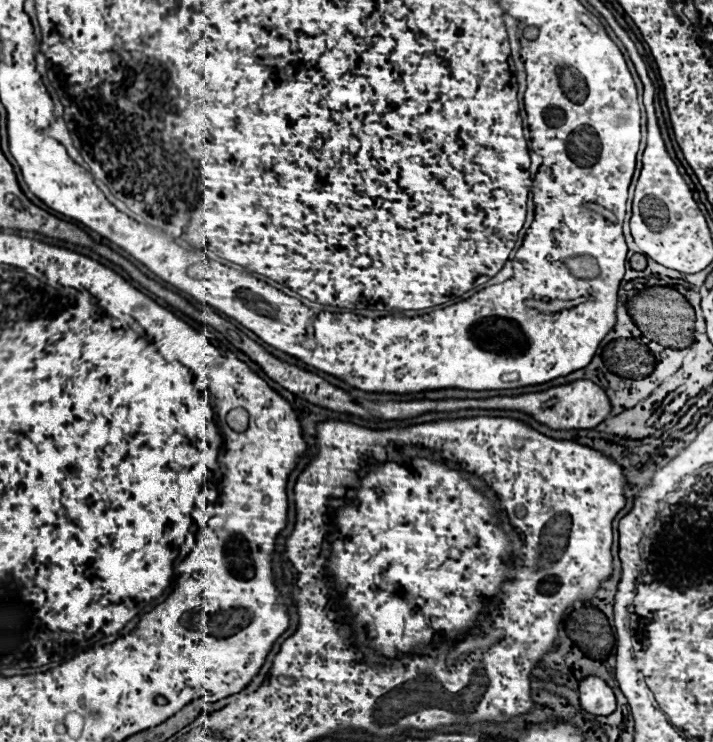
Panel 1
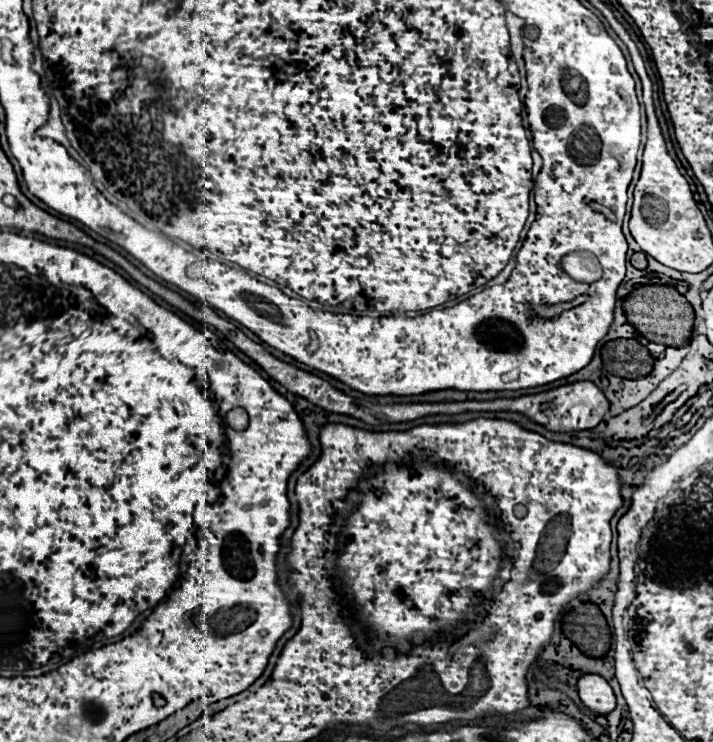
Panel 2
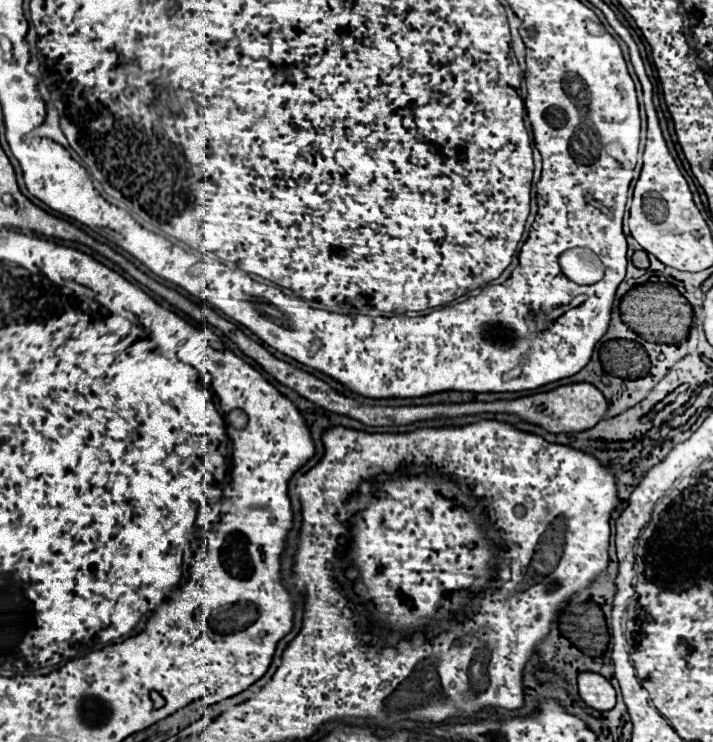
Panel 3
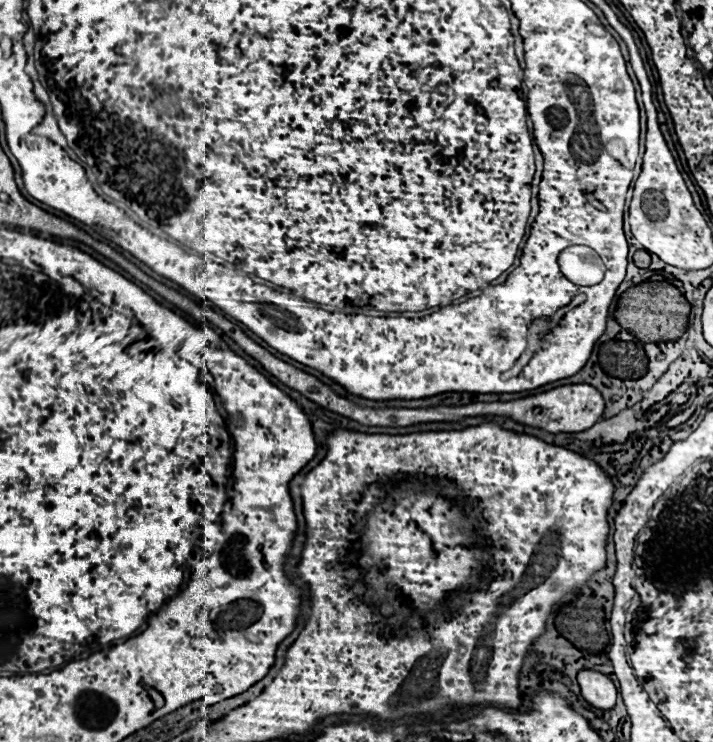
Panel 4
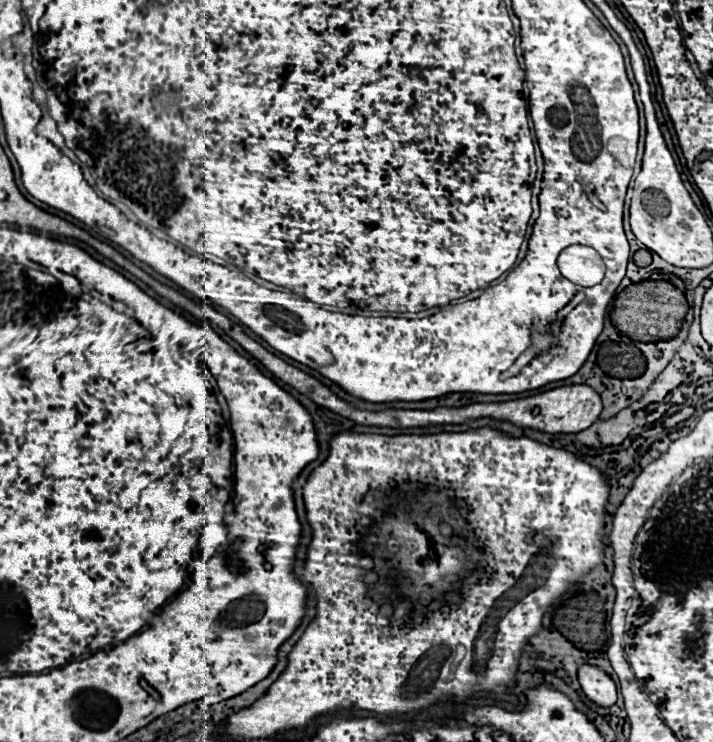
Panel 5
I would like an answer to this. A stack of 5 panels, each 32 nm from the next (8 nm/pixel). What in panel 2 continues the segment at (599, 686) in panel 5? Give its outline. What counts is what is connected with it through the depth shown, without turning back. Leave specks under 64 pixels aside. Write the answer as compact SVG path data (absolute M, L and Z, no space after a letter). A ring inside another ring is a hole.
M598 674L580 676L578 692L584 706L598 714L608 714L616 708L616 696L614 696L612 686Z

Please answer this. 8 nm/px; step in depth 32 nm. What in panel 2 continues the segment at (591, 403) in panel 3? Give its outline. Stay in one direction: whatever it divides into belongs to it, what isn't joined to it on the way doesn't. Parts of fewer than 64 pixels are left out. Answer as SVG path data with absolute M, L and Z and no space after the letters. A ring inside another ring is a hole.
M574 382L568 386L560 386L548 392L520 396L520 412L522 416L530 418L536 424L542 424L544 428L552 432L570 432L570 430L588 430L594 428L604 420L608 414L610 404L604 398L602 390L598 390L592 382Z

